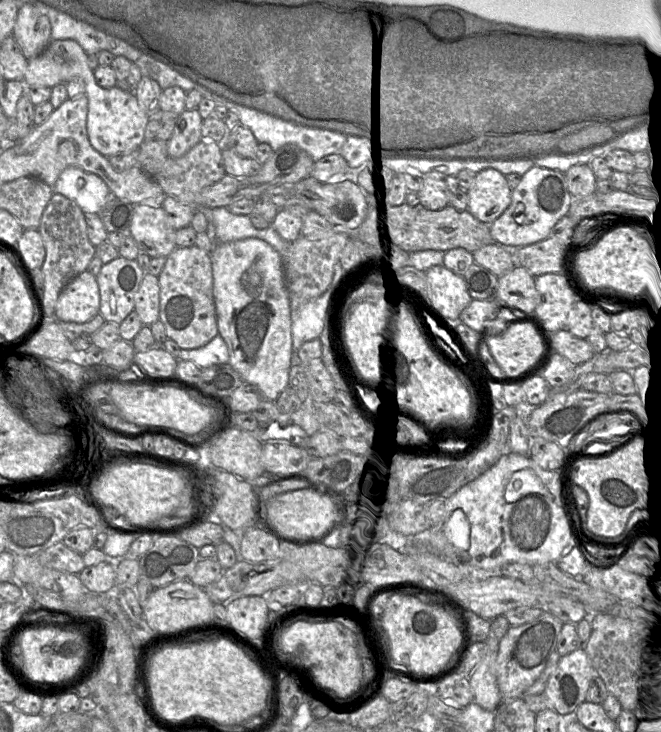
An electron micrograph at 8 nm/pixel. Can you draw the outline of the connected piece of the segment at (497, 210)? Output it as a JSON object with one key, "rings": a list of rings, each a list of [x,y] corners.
{"rings":[[[486,169],[474,175],[468,196],[468,211],[480,221],[492,223],[510,206],[512,188],[499,171]]]}

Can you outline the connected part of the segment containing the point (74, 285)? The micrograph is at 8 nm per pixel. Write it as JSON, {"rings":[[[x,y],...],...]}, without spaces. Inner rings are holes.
{"rings":[[[84,271],[61,291],[55,306],[58,321],[85,323],[100,313],[100,290],[95,275]]]}

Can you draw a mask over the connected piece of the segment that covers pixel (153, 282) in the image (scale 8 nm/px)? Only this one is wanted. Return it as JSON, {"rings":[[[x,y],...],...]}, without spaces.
{"rings":[[[146,273],[136,295],[135,309],[144,325],[150,326],[159,320],[159,277]]]}

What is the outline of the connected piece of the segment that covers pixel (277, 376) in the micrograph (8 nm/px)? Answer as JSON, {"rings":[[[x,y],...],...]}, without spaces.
{"rings":[[[259,238],[217,243],[211,255],[218,331],[228,347],[228,363],[245,383],[256,387],[264,399],[276,401],[289,384],[294,353],[292,306],[284,277],[283,257],[271,244]]]}

